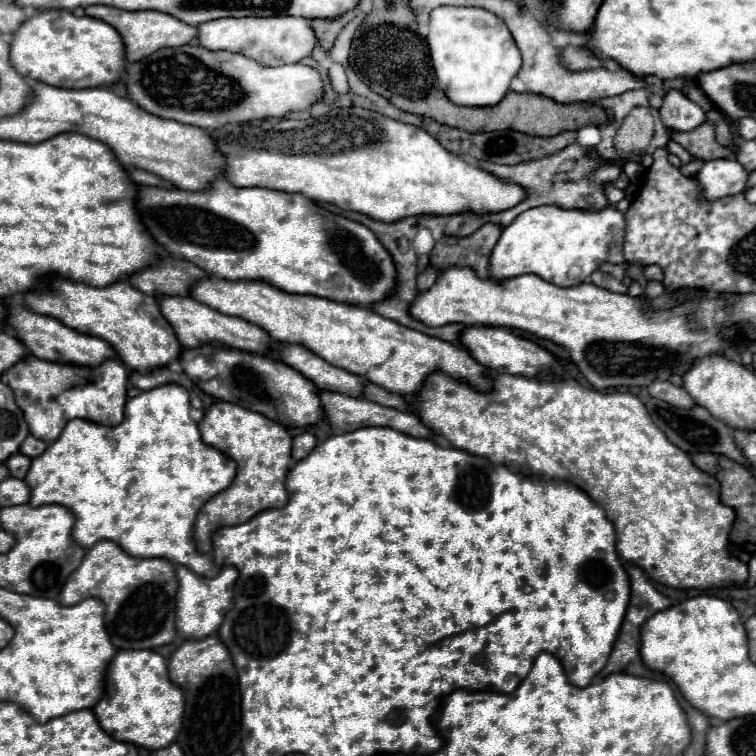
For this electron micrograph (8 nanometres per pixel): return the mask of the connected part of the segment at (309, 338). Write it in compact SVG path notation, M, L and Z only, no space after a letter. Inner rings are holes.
M215 277L199 279L189 289L189 295L223 315L233 315L261 327L269 333L269 337L275 337L275 341L305 345L327 363L353 375L361 375L367 381L399 395L415 395L425 377L435 369L467 381L477 389L491 387L487 381L487 369L479 365L465 349L403 327L373 313L369 307L337 303L315 295L285 293L267 281L227 281Z

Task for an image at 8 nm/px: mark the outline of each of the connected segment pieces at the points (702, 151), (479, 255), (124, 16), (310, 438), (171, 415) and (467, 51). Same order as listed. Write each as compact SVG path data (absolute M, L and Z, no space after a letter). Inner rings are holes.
M703 123L699 125L699 129L693 129L687 133L669 131L669 135L673 141L683 145L697 159L703 159L703 161L709 161L715 157L733 159L733 153L715 141L715 127L711 123Z
M485 223L469 237L441 237L433 251L431 263L435 269L443 271L451 265L471 267L479 277L489 277L489 257L501 237L503 227L495 223Z
M91 5L85 9L85 15L101 19L117 29L117 33L121 35L121 39L125 43L127 61L141 61L143 57L147 57L159 49L179 47L197 37L197 29L193 25L187 25L161 11L123 11L123 9L109 7L109 5Z
M301 433L301 435L297 435L295 441L293 441L293 459L299 461L299 459L307 457L315 445L317 445L315 435L311 435L311 433Z
M165 383L143 391L127 401L125 419L115 427L105 427L85 419L71 419L57 441L33 459L25 477L31 487L31 505L57 503L75 513L73 539L81 547L93 547L97 541L109 539L121 545L133 557L165 557L173 563L189 567L203 577L215 577L219 565L209 555L197 551L193 525L199 509L219 491L227 489L235 477L235 461L219 449L201 441L197 423L189 417L189 393L177 383Z
M479 7L433 9L429 17L427 45L437 83L455 105L497 105L509 91L509 83L521 67L521 53L507 25L491 11Z

